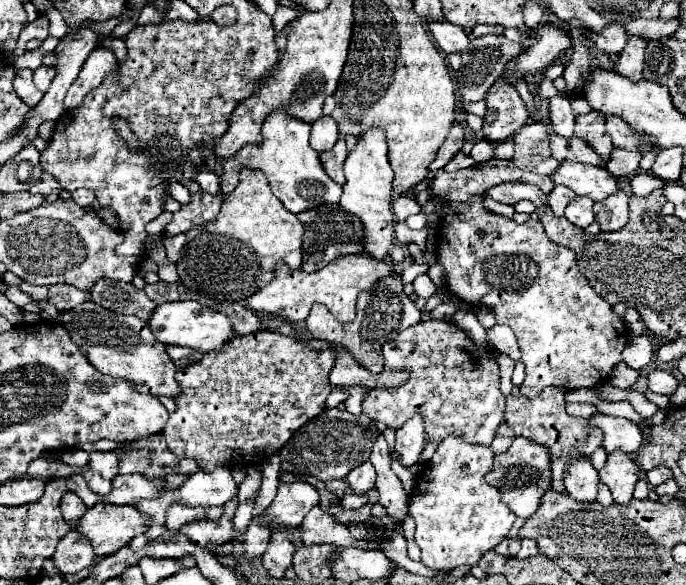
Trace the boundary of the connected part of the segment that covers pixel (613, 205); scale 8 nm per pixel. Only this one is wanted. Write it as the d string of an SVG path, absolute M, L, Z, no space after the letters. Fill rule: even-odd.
M618 189L604 201L594 203L594 215L602 231L618 231L628 221L628 195Z

